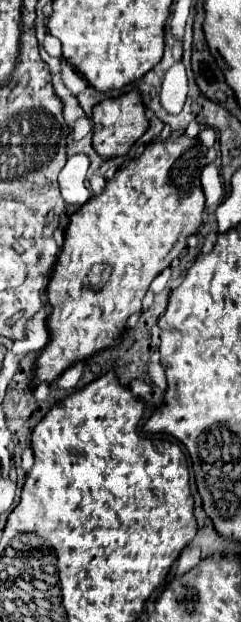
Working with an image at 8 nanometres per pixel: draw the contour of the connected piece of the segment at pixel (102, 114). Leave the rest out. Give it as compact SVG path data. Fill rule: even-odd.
M137 89L129 91L129 93L123 93L115 99L103 99L101 103L97 103L93 107L93 123L95 123L95 129L93 129L93 139L95 139L95 149L99 155L103 157L117 157L117 155L125 155L131 145L147 131L149 127L149 121L145 117L145 105L143 105L143 99L141 99L141 93Z

